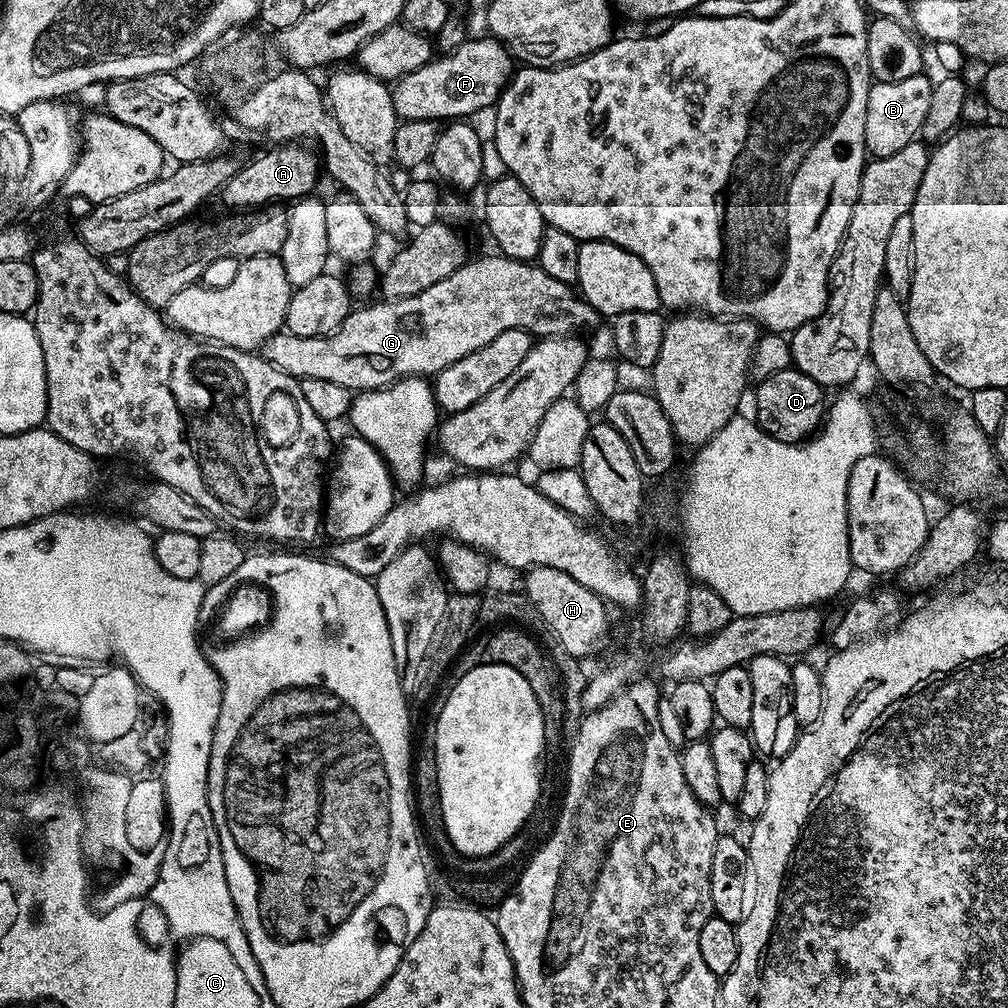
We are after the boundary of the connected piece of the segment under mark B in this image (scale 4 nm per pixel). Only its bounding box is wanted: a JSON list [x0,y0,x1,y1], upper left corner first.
[864,74,933,158]

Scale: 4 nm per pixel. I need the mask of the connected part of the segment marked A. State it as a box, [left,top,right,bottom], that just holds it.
[218,142,322,210]

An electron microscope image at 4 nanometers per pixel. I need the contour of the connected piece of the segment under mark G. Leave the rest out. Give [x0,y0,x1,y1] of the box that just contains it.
[262,255,601,390]

